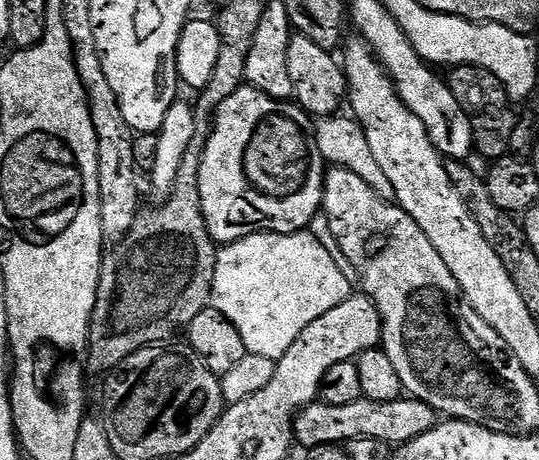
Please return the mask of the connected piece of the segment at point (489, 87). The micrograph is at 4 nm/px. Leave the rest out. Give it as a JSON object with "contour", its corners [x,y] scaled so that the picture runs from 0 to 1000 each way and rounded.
{"contour":[[[844,141],[833,159],[831,183],[839,207],[846,207],[846,224],[853,224],[853,233],[861,233],[861,241],[872,252],[885,339],[904,341],[904,352],[909,354],[941,339],[950,311],[957,228],[939,204],[939,191],[928,180],[928,172],[920,172],[913,154],[898,154],[881,141]]]}

